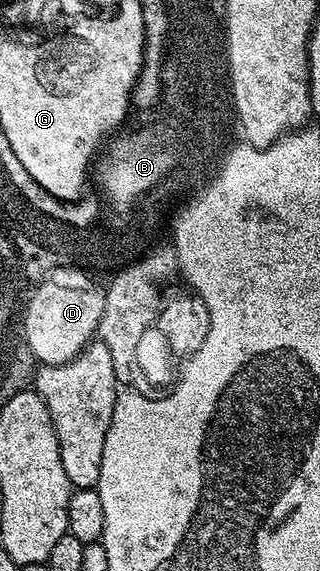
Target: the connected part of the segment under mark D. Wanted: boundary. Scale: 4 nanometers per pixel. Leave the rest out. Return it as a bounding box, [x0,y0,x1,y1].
[24,271,105,365]

